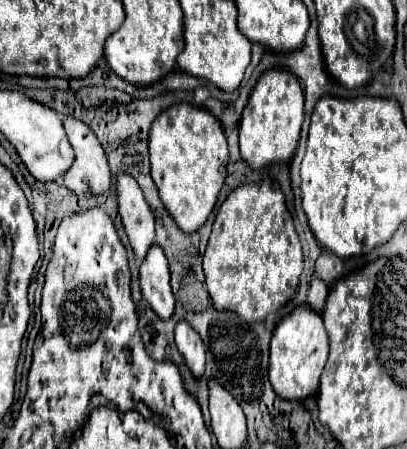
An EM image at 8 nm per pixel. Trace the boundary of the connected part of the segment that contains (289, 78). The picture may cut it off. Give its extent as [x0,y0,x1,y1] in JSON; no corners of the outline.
[240,68,304,168]

